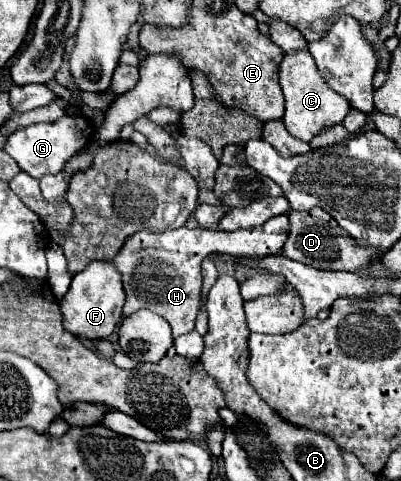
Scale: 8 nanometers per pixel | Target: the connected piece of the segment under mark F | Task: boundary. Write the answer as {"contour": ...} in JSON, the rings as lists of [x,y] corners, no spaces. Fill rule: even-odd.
{"contour":[[[93,261],[73,277],[67,295],[59,301],[63,313],[63,327],[69,333],[83,339],[105,339],[113,333],[113,329],[121,321],[123,303],[125,303],[125,291],[115,265]]]}

